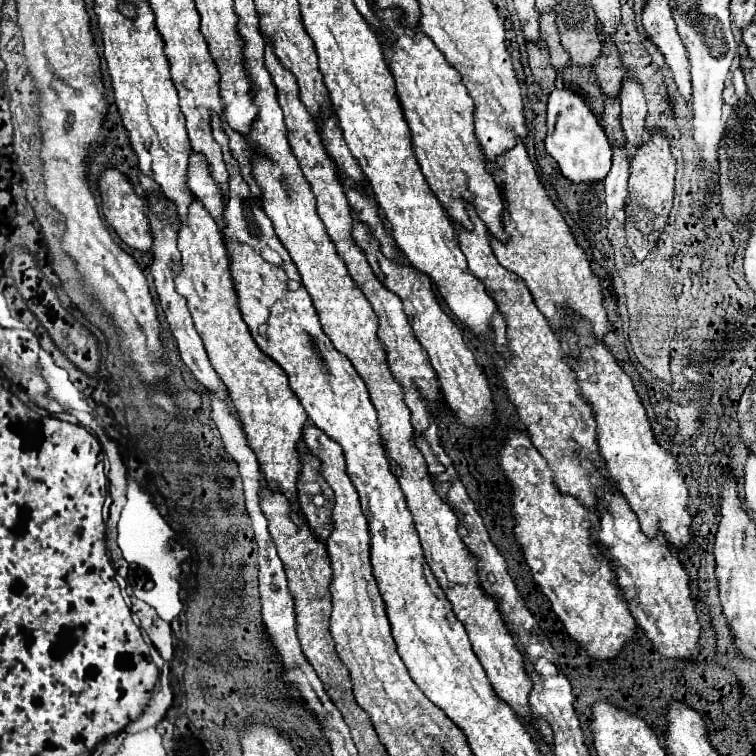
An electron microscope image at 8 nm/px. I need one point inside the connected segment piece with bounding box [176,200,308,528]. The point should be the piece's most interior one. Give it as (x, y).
(272, 418)

